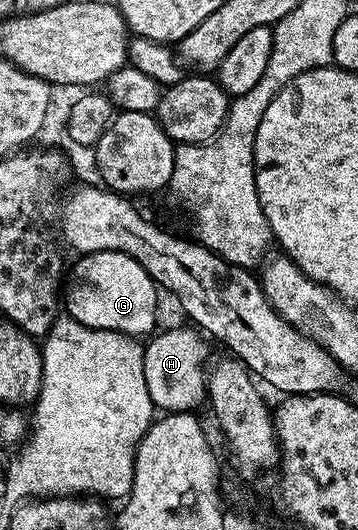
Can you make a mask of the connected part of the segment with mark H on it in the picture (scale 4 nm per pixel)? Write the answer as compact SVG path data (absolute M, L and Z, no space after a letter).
M187 327L168 328L165 332L157 331L144 344L146 390L150 394L153 405L164 414L192 412L200 403L203 405L206 400L208 390L206 369L210 364L210 359L208 360L209 341L195 327Z

